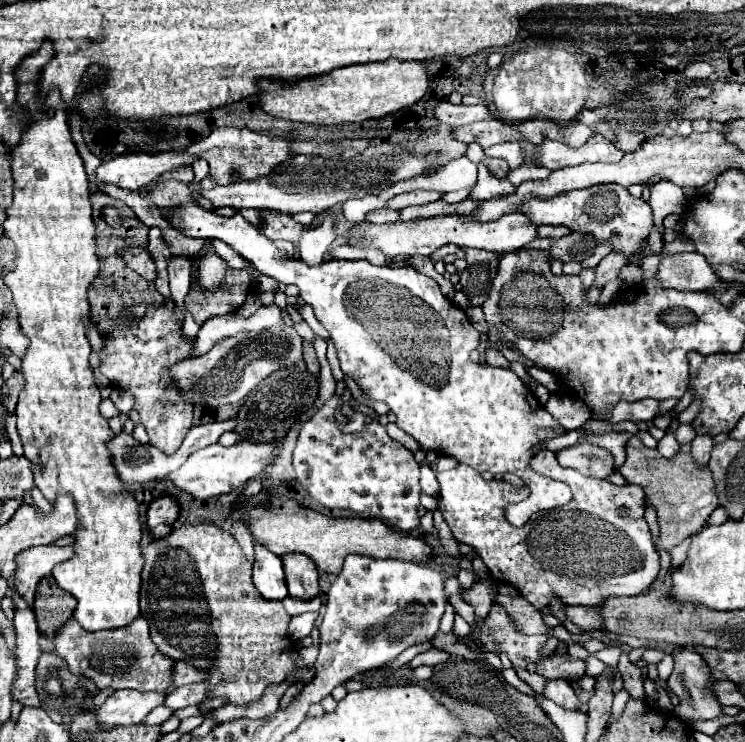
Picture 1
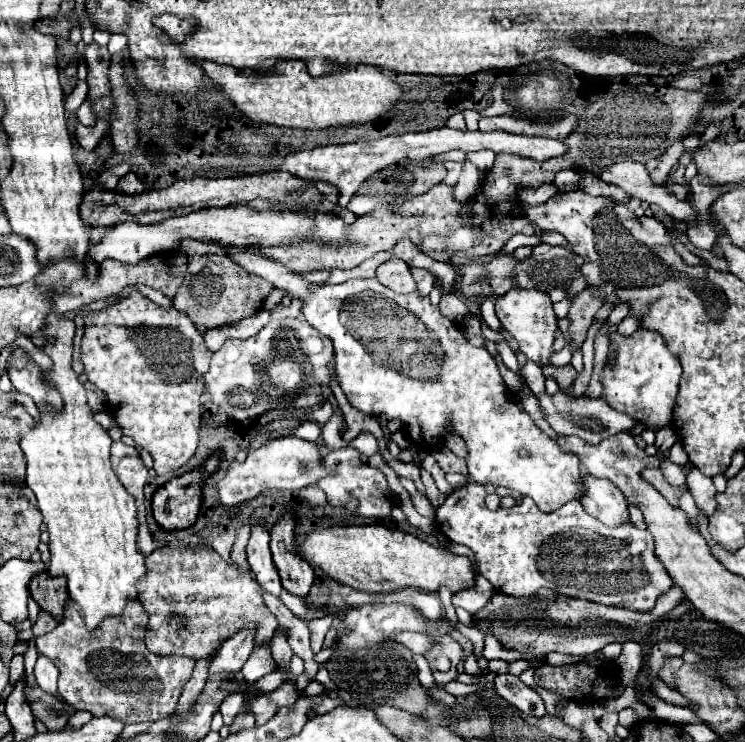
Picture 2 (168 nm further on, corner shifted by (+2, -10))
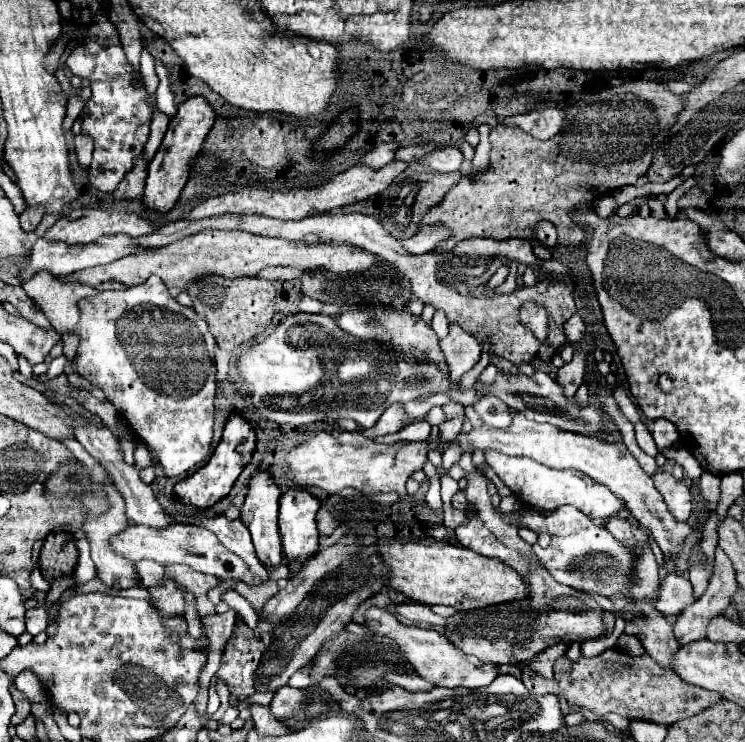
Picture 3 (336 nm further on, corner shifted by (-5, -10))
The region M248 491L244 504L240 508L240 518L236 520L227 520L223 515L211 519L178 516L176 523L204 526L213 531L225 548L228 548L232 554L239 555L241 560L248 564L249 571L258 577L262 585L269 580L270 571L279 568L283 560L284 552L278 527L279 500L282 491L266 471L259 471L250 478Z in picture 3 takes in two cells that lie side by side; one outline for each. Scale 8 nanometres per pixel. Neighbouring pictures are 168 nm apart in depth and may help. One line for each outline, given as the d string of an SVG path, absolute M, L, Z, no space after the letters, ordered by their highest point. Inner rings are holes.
M259 471L249 481L249 492L240 508L240 520L248 528L257 557L266 570L271 571L281 566L284 552L278 527L279 500L282 491L274 483L272 476L266 471Z
M217 516L211 519L198 519L191 517L176 517L176 523L188 523L197 526L204 526L213 531L224 544L225 548L232 554L239 555L241 560L248 564L249 571L258 577L260 584L265 584L269 580L270 571L266 570L257 557L251 535L240 518L227 520L225 516Z

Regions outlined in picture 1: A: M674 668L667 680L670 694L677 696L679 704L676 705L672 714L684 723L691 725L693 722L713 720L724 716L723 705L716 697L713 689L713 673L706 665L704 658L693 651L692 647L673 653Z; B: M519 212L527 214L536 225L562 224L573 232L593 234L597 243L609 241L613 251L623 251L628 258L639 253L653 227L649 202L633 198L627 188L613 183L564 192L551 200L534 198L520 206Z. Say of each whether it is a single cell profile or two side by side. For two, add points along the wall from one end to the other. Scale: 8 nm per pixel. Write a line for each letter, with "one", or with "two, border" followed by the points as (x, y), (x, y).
A: one
B: one

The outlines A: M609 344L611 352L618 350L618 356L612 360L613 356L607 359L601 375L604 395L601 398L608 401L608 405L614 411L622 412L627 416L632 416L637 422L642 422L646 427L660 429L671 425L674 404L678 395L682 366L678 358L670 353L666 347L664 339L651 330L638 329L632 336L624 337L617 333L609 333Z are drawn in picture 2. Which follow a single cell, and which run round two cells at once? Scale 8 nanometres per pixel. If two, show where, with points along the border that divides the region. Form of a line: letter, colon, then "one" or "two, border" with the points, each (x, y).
A: one

